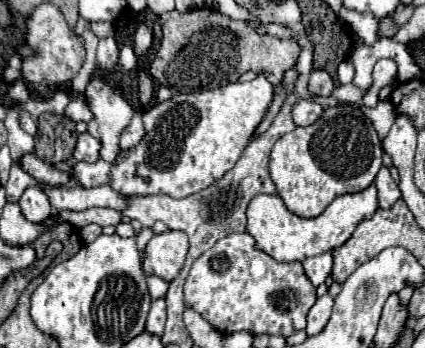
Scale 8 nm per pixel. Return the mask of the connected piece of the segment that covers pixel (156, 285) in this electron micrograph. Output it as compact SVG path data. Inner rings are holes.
M146 275L146 285L148 285L148 293L152 299L160 299L168 291L168 283L160 277L154 277L154 275Z

